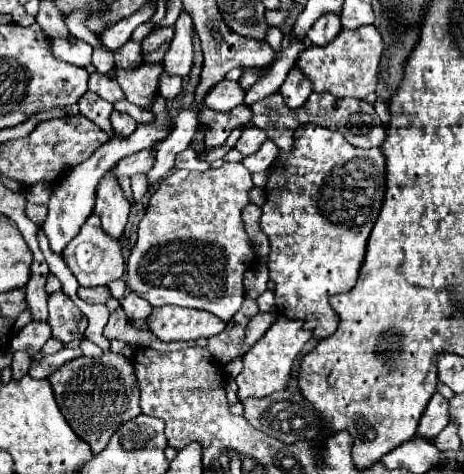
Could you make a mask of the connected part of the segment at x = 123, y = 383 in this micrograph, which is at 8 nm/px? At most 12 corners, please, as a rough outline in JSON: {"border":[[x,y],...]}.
{"border":[[123,354],[81,356],[51,382],[73,432],[99,454],[141,414]]}

